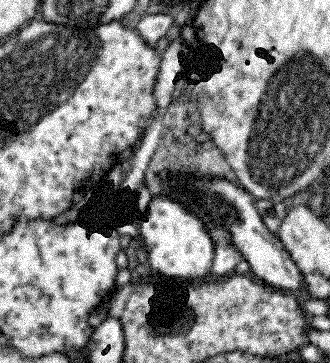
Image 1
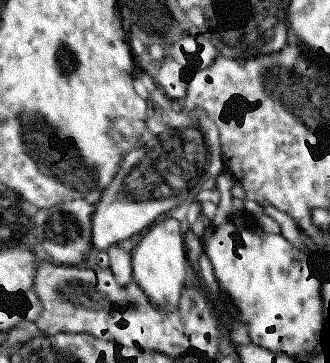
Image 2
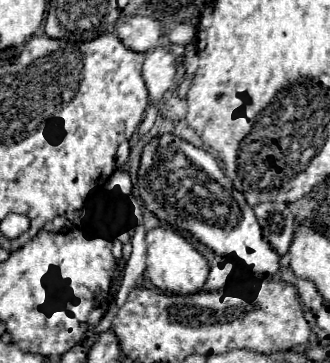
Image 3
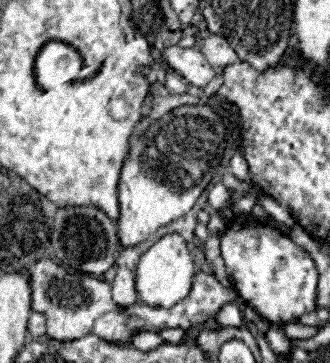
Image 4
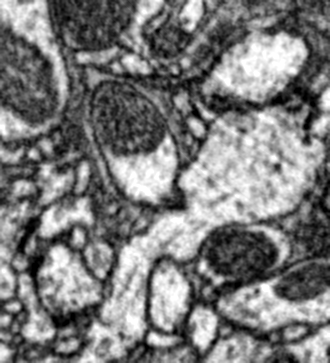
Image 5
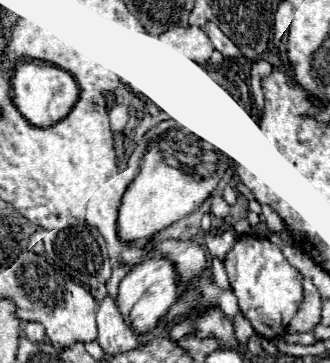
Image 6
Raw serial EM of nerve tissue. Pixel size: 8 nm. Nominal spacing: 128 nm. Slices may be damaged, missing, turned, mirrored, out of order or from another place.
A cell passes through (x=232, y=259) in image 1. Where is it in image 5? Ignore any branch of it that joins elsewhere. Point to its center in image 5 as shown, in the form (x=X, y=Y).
(x=200, y=329)

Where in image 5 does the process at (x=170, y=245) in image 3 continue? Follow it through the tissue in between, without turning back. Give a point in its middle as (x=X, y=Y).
(x=169, y=299)

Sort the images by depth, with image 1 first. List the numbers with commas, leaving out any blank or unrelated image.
1, 3, 2, 4, 6, 5

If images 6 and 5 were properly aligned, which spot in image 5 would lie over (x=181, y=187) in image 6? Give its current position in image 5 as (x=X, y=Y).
(x=148, y=185)

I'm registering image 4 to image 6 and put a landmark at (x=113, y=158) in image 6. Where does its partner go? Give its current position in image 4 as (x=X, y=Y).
(x=135, y=130)

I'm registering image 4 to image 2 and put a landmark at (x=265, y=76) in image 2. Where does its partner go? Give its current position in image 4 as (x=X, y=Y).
(x=273, y=66)

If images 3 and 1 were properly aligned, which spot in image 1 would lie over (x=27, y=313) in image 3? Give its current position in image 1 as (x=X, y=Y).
(x=26, y=311)

